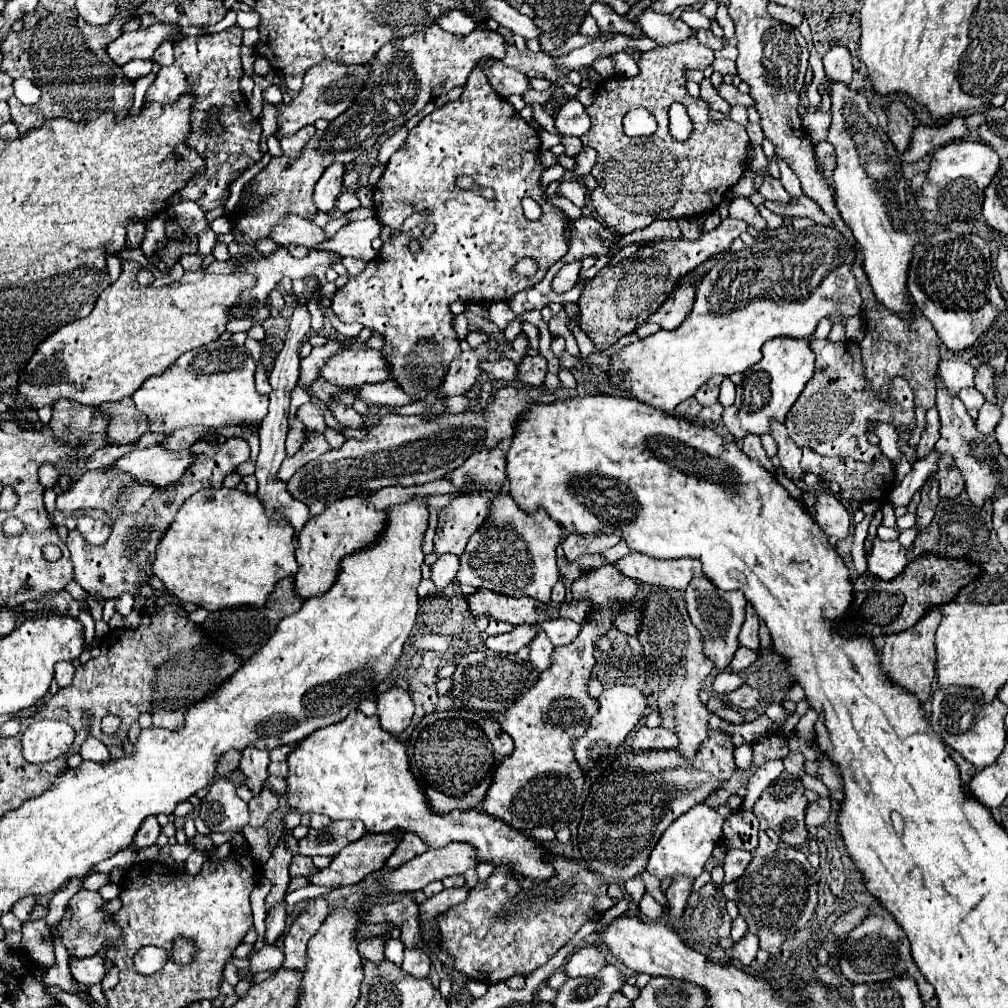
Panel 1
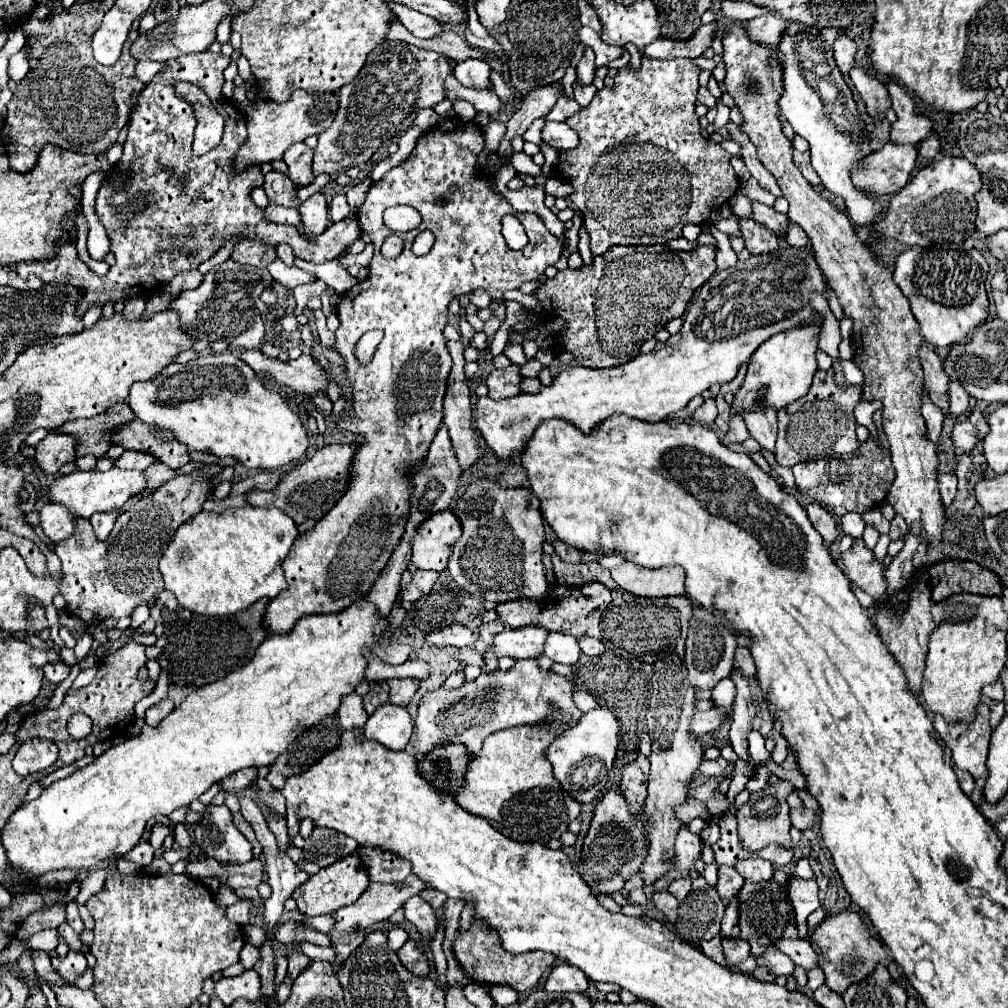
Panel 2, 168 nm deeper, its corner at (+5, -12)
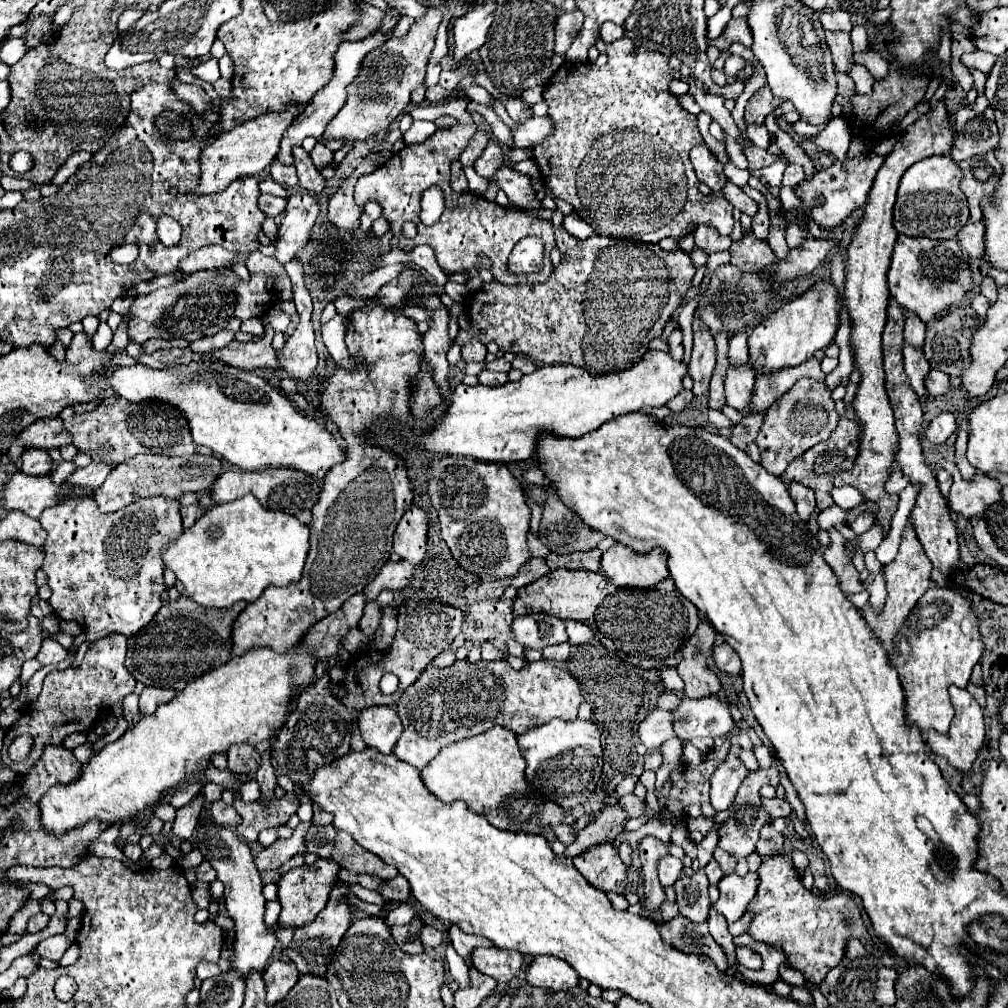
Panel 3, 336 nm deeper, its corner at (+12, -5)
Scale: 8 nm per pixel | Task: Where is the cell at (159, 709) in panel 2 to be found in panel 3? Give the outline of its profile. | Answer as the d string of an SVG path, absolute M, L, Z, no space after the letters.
M144 688L140 692L140 714L154 714L156 708L164 702L170 702L176 696L170 688Z

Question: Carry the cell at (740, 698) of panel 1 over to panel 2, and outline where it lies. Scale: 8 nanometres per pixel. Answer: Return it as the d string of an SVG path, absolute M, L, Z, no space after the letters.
M709 709L709 711L697 711L693 715L693 733L695 735L705 735L705 733L713 733L715 729L719 729L725 723L725 713L721 713L721 709Z

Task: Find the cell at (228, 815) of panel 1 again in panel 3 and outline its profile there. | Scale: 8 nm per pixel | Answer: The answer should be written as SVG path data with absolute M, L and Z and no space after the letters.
M204 822L196 828L194 842L204 854L204 858L212 864L216 870L216 878L224 884L224 904L228 916L234 920L234 956L230 960L230 970L238 972L244 980L250 972L264 972L268 958L272 956L272 950L276 946L276 936L268 932L268 926L264 924L264 910L266 910L266 898L262 896L262 880L260 872L254 866L252 852L248 844L230 828L218 826L214 822Z

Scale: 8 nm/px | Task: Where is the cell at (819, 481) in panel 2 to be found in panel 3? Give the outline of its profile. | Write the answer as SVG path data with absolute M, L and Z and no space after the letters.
M840 418L840 424L836 426L832 438L828 438L826 442L820 442L820 444L812 446L810 450L806 450L802 456L794 458L788 464L788 468L784 472L786 480L800 482L800 484L812 488L814 494L816 494L816 506L818 506L818 510L826 510L828 506L834 504L834 500L830 498L832 480L834 480L834 476L838 472L850 470L854 466L854 460L856 460L856 454L858 454L858 434L860 434L860 428L858 428L856 420Z

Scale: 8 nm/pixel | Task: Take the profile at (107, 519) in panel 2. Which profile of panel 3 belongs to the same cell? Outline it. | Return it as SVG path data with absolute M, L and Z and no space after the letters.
M140 454L132 458L130 462L124 462L116 466L106 482L94 492L94 498L98 502L100 512L116 512L124 506L130 506L138 502L140 498L152 498L152 496L166 496L166 498L180 498L184 492L202 492L212 488L214 480L220 476L220 460L214 456L146 456Z

